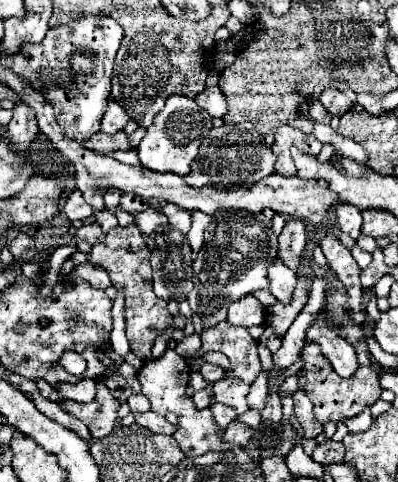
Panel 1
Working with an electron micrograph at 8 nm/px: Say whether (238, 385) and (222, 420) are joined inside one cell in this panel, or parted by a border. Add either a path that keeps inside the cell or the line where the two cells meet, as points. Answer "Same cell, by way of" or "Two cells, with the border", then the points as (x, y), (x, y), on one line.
Two cells, with the border (213, 403), (220, 403), (223, 404), (225, 407), (233, 408), (233, 411), (236, 411), (237, 417)

